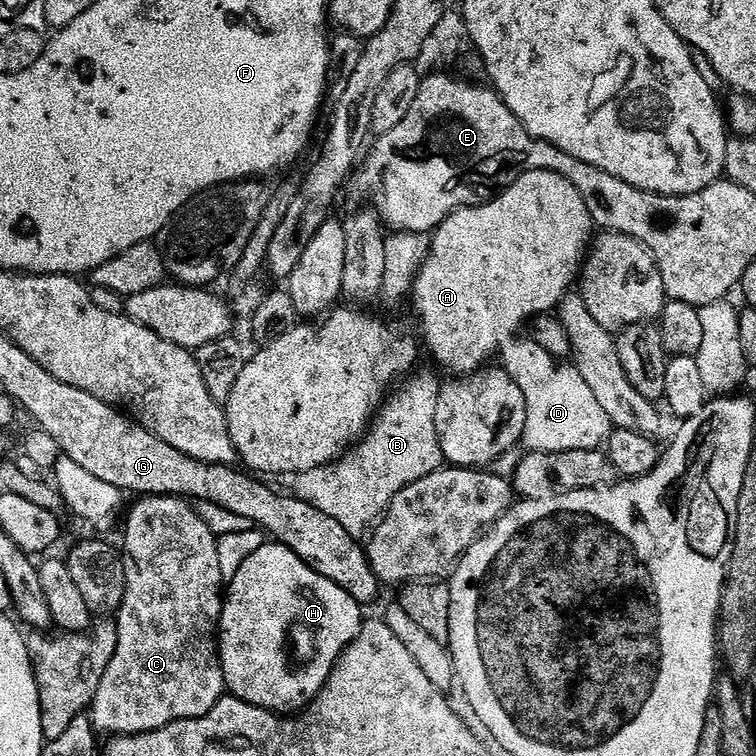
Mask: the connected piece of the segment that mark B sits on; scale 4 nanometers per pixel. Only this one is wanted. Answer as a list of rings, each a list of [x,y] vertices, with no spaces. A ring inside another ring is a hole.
[[[394,392],[392,394],[396,400],[390,395],[385,399],[359,443],[349,448],[339,460],[323,464],[314,470],[295,473],[294,476],[294,481],[296,480],[294,496],[322,510],[340,522],[347,531],[349,528],[360,528],[360,524],[368,520],[368,492],[360,492],[360,488],[388,488],[388,492],[395,492],[398,495],[396,488],[403,490],[407,484],[418,482],[418,478],[426,478],[426,474],[436,471],[442,464],[440,443],[436,433],[438,396],[432,396],[432,400],[400,400],[400,396]],[[384,468],[400,468],[400,472],[384,472]]]

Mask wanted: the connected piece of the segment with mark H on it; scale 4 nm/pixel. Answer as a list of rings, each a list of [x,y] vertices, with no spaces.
[[[277,542],[256,546],[227,585],[218,629],[220,669],[231,695],[277,714],[296,714],[308,707],[330,678],[340,653],[360,632],[362,608],[344,589],[307,565],[292,549]]]

